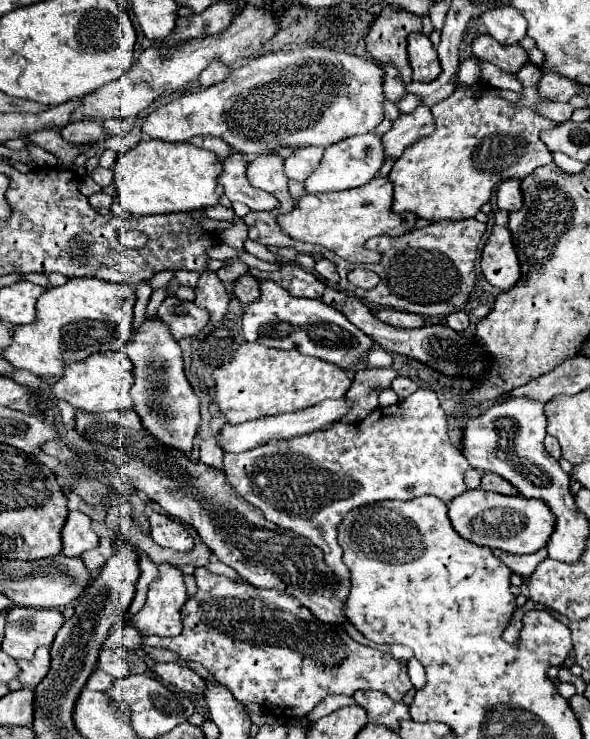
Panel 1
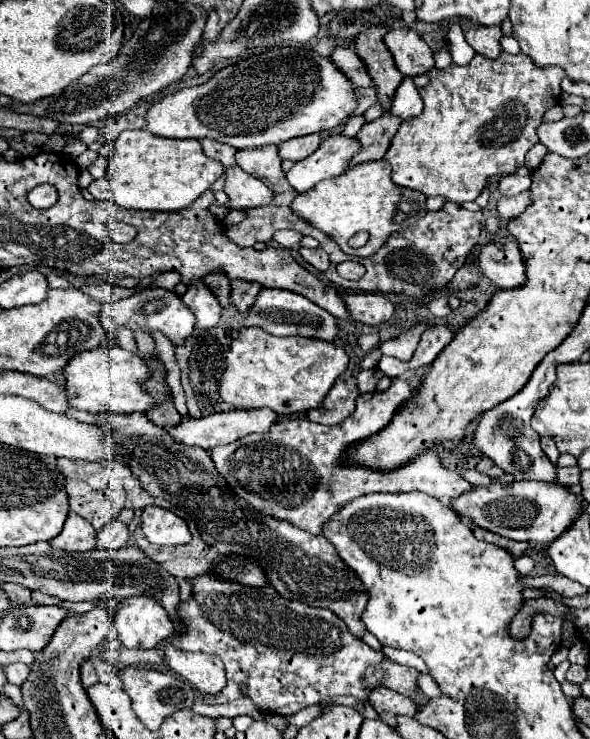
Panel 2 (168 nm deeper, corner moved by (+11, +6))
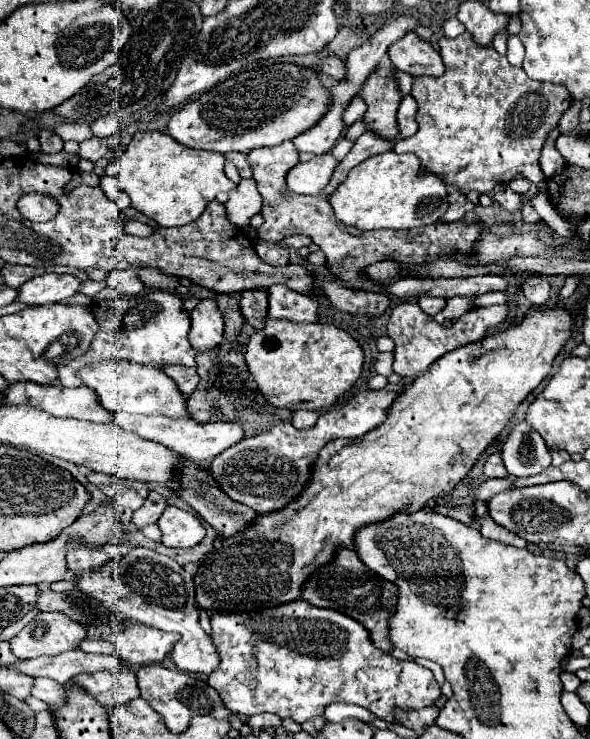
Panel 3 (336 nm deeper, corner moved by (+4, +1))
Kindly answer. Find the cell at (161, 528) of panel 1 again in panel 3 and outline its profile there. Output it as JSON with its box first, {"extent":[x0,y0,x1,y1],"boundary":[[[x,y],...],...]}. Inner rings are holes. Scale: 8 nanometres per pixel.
{"extent":[158,506,206,548],"boundary":[[[168,506],[168,510],[164,510],[158,526],[162,530],[162,544],[172,548],[192,548],[202,542],[206,534],[196,514],[176,506]]]}

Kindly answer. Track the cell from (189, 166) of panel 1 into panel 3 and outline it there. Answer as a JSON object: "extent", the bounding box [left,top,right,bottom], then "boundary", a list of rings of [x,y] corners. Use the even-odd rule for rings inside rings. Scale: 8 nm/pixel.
{"extent":[118,132,236,226],"boundary":[[[138,132],[120,154],[118,180],[130,196],[132,206],[152,218],[158,226],[184,226],[194,222],[218,192],[236,188],[224,174],[224,156],[208,150],[182,146],[164,132]]]}

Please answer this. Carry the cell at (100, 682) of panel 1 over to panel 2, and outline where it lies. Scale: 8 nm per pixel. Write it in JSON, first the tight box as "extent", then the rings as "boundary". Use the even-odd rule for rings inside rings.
{"extent":[81,661,99,687],"boundary":[[[85,661],[85,663],[81,665],[81,683],[83,683],[83,687],[95,685],[97,681],[99,681],[99,677],[97,677],[97,673],[95,673],[95,669],[93,669],[93,665],[91,665],[91,661]]]}

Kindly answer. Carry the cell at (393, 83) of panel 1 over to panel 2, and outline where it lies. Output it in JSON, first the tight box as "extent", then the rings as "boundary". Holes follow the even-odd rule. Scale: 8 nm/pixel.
{"extent":[331,47,373,87],"boundary":[[[337,47],[331,55],[333,63],[343,69],[343,73],[351,79],[355,87],[373,87],[373,79],[369,77],[369,71],[365,69],[365,63],[361,57],[355,53],[355,49],[347,47]]]}

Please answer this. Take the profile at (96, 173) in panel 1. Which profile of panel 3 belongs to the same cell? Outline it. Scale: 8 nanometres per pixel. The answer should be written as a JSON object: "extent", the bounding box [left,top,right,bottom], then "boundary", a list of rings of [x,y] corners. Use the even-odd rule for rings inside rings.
{"extent":[80,138,108,162],"boundary":[[[90,138],[80,144],[80,156],[86,160],[92,160],[92,162],[104,158],[106,152],[108,152],[108,144],[104,138]]]}

